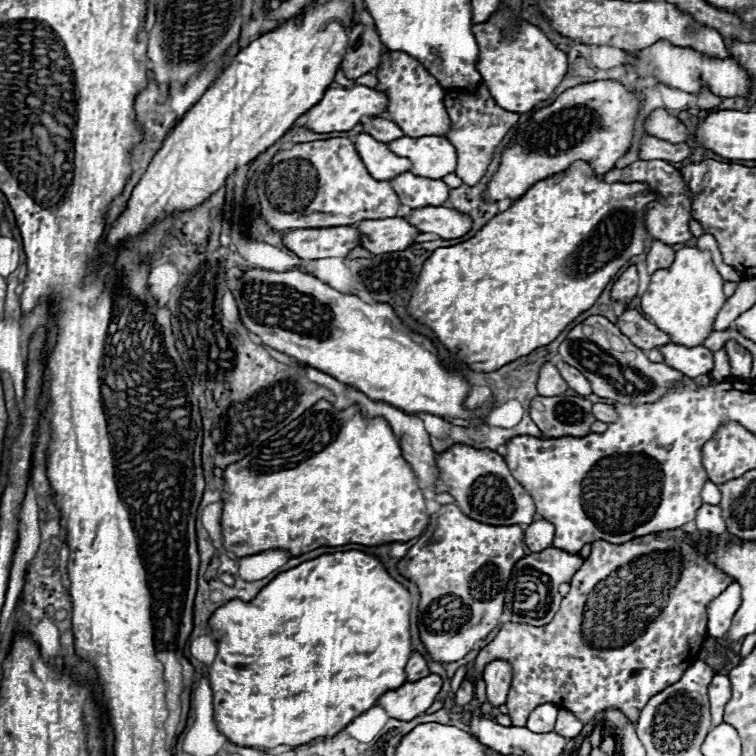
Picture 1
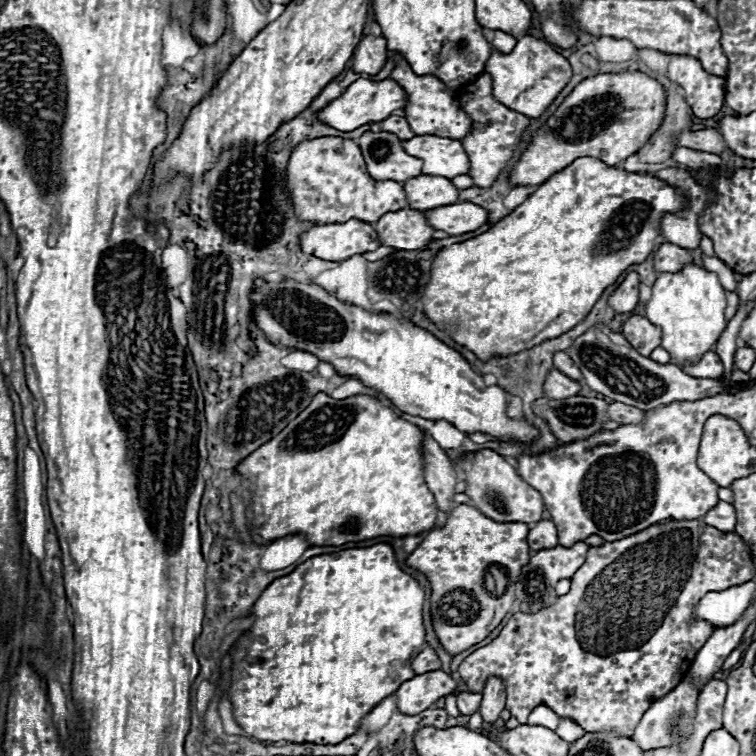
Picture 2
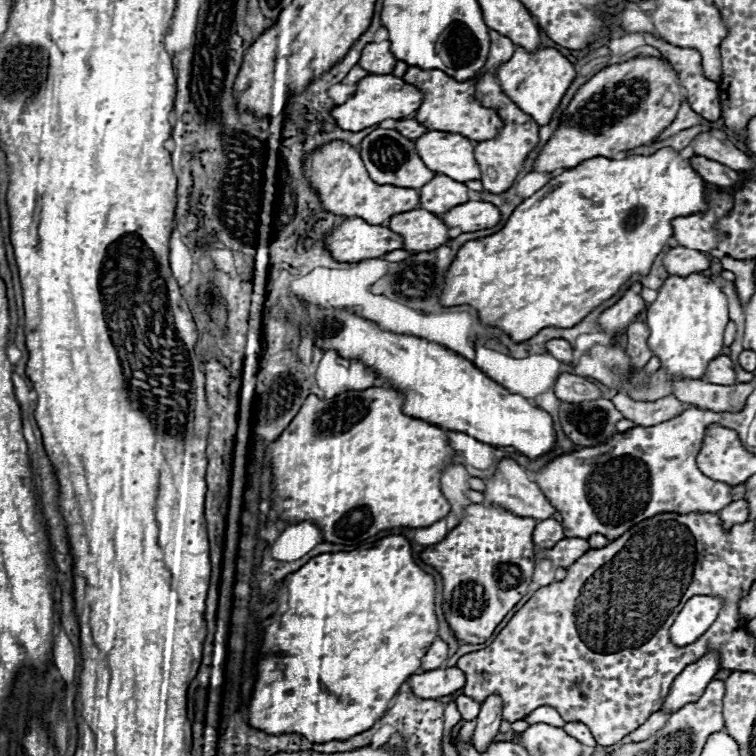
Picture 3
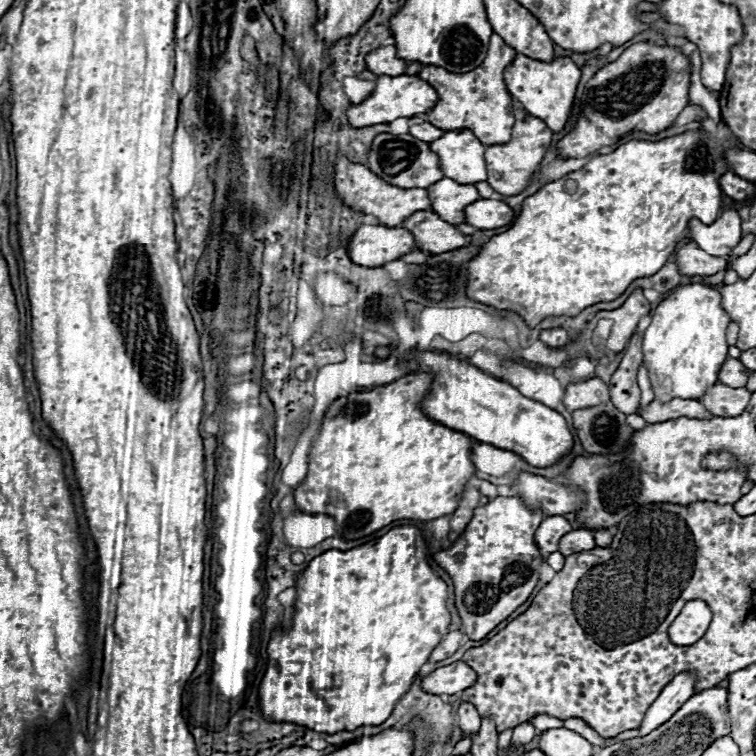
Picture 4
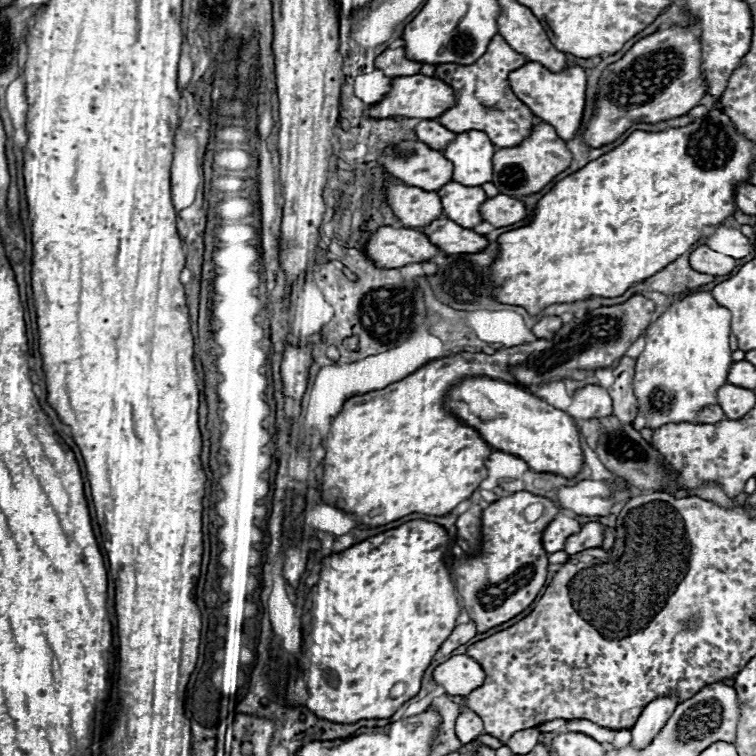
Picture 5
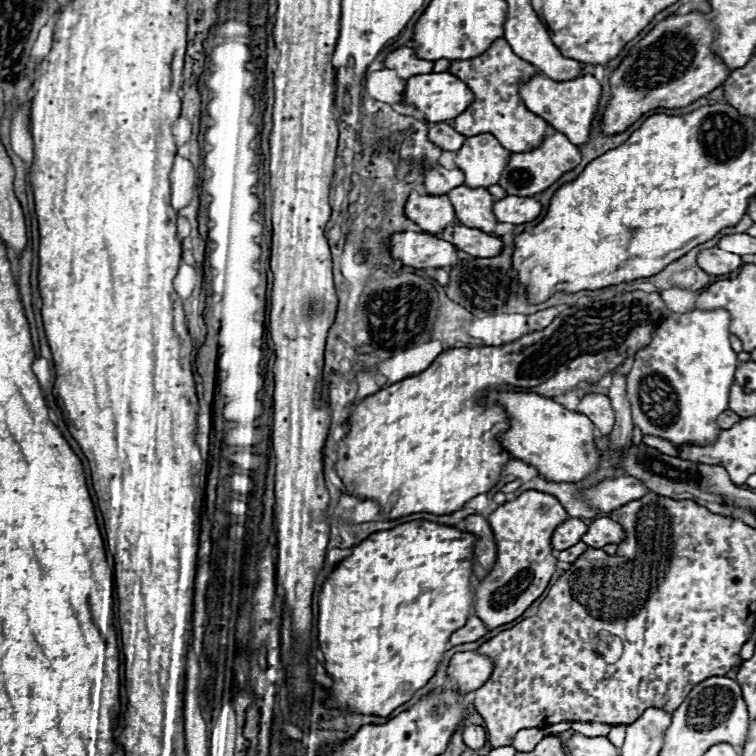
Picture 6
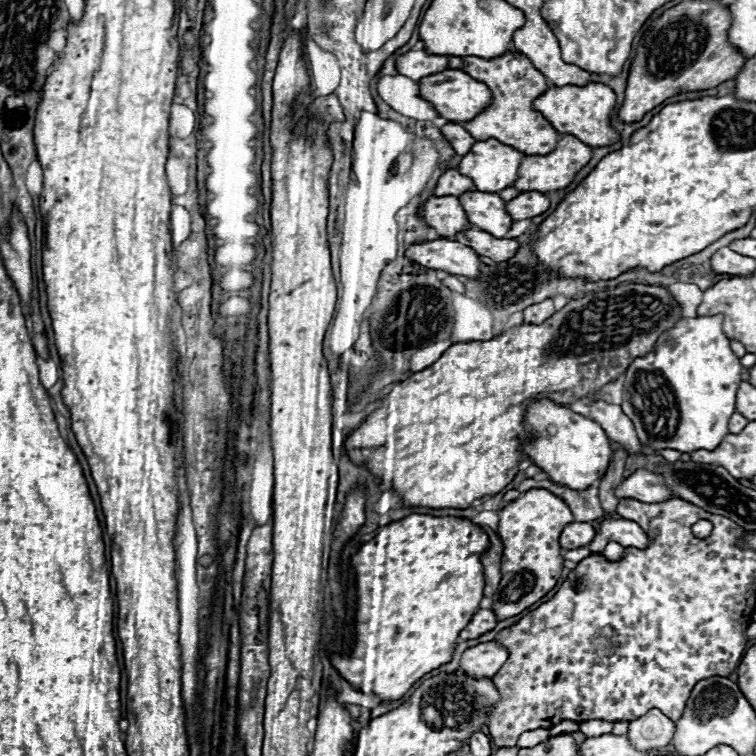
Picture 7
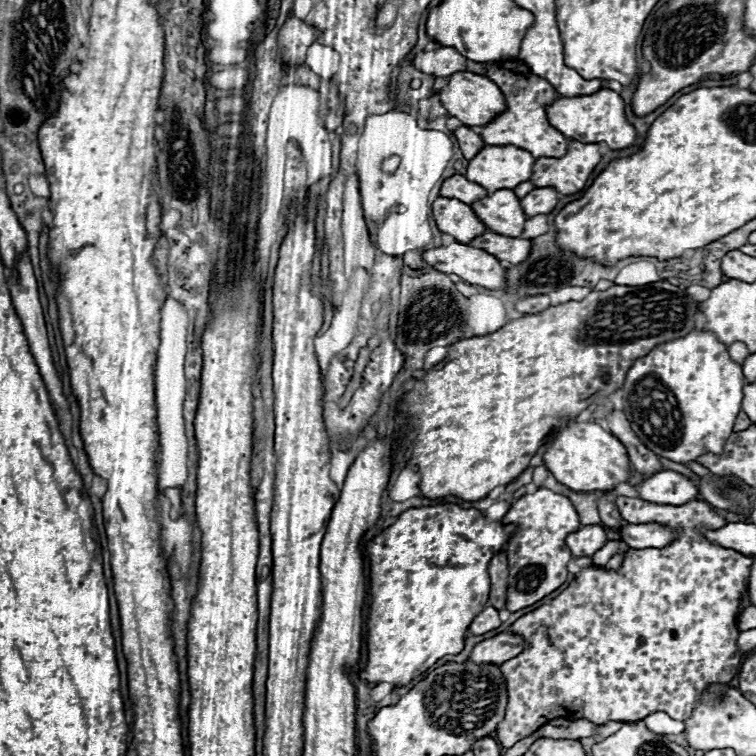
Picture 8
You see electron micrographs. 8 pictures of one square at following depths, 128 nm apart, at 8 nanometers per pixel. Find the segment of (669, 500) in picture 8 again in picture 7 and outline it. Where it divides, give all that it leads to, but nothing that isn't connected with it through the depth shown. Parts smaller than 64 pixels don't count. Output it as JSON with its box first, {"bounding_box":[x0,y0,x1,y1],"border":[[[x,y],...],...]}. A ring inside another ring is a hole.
{"bounding_box":[616,468,672,504],"border":[[[640,468],[616,488],[616,498],[634,498],[646,504],[654,504],[670,500],[672,492],[664,486],[664,482],[660,482],[658,474]]]}

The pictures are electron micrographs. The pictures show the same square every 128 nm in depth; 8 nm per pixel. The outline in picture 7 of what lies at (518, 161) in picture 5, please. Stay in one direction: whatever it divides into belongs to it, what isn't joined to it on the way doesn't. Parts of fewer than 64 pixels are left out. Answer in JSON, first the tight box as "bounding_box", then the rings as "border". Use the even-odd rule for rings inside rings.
{"bounding_box":[514,136,592,192],"border":[[[562,136],[556,144],[556,148],[546,154],[546,156],[524,156],[518,168],[518,178],[514,180],[514,188],[518,188],[520,192],[552,192],[552,190],[560,190],[566,188],[572,178],[588,164],[588,160],[592,158],[592,146],[582,144],[580,140],[572,138],[572,136]]]}

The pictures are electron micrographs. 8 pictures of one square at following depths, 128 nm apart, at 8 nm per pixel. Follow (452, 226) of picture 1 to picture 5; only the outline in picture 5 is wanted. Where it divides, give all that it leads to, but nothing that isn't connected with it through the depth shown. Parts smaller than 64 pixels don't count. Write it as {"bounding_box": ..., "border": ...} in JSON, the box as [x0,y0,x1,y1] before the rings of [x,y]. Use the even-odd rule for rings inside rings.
{"bounding_box":[480,194,526,228],"border":[[[498,194],[494,198],[488,198],[482,202],[480,206],[480,216],[484,222],[502,228],[502,226],[510,226],[514,222],[520,222],[526,218],[526,208],[520,200],[506,196],[506,194]]]}

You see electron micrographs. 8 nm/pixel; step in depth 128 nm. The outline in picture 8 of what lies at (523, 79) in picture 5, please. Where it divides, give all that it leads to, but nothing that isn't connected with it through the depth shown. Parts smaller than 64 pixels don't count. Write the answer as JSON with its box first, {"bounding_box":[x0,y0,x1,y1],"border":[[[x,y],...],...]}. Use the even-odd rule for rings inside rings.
{"bounding_box":[546,90,636,150],"border":[[[598,90],[594,94],[580,96],[558,96],[552,104],[546,106],[546,114],[550,124],[560,130],[570,140],[580,140],[586,144],[608,144],[612,150],[622,150],[636,142],[636,130],[624,118],[624,102],[614,90]]]}

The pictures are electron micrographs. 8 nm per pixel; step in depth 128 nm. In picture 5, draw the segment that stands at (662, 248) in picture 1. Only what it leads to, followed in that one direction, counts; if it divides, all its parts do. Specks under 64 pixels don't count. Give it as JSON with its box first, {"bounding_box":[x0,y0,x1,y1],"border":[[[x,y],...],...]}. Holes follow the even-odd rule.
{"bounding_box":[688,246,736,276],"border":[[[698,246],[690,258],[688,258],[690,266],[696,272],[702,274],[710,274],[710,276],[722,276],[722,274],[730,274],[736,266],[734,258],[728,258],[726,254],[716,254],[714,250],[710,250],[708,246]]]}

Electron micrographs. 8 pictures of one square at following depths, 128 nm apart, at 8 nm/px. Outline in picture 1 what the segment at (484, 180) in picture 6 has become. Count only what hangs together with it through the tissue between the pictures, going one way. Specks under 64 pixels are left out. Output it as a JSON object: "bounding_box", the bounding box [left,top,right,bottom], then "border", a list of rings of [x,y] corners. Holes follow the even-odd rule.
{"bounding_box":[388,136,456,178],"border":[[[420,136],[420,138],[396,138],[388,142],[388,148],[412,162],[410,172],[424,178],[444,178],[456,170],[456,148],[444,136]]]}

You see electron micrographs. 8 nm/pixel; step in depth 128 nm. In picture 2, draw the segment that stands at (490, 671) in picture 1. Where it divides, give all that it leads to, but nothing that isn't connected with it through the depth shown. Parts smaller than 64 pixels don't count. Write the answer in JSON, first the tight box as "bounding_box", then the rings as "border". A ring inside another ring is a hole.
{"bounding_box":[480,676,506,724],"border":[[[490,676],[486,680],[486,686],[484,686],[484,692],[482,694],[484,694],[482,704],[480,704],[482,718],[484,718],[484,722],[492,724],[492,722],[498,720],[500,712],[504,710],[504,702],[506,702],[504,682],[498,676]]]}

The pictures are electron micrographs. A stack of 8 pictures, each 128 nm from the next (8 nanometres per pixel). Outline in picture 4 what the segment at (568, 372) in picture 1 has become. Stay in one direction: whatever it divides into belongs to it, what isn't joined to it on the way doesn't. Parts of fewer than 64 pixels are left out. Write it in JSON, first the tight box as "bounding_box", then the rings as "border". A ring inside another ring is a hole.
{"bounding_box":[540,328,570,348],"border":[[[564,328],[544,330],[544,332],[540,334],[540,340],[542,340],[546,346],[550,346],[550,348],[562,348],[562,346],[566,346],[566,344],[570,342],[570,338],[568,338],[568,334],[566,334]]]}

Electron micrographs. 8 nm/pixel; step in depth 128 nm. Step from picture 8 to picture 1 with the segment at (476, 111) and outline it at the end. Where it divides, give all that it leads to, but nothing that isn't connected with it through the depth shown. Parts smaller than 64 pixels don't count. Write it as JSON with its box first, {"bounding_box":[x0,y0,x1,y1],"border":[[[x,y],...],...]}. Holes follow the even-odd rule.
{"bounding_box":[306,86,388,134],"border":[[[342,86],[338,88],[328,88],[324,92],[324,98],[306,112],[306,128],[316,132],[316,134],[328,134],[328,132],[342,132],[342,130],[352,130],[360,118],[364,116],[380,116],[386,110],[388,98],[380,94],[374,88],[368,86],[354,86],[352,90],[346,90]]]}

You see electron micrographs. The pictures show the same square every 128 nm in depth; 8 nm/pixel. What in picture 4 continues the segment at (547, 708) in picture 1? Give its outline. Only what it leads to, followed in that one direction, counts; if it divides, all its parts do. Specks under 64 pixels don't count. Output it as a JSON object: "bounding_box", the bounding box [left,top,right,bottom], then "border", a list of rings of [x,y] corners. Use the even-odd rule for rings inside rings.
{"bounding_box":[530,714,562,732],"border":[[[538,714],[530,720],[534,724],[534,728],[540,732],[540,730],[550,730],[552,726],[562,726],[562,720],[556,718],[556,716],[550,716],[550,714]]]}

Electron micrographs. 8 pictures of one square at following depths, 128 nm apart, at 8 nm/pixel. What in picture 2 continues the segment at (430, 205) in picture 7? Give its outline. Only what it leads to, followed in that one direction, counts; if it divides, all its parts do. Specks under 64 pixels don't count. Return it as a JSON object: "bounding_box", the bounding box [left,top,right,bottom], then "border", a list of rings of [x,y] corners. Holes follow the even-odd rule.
{"bounding_box":[282,136,408,224],"border":[[[326,136],[300,142],[292,150],[282,178],[284,192],[288,192],[294,214],[300,222],[342,224],[356,218],[372,224],[380,214],[408,206],[402,184],[392,180],[376,182],[368,174],[362,152],[354,140]]]}

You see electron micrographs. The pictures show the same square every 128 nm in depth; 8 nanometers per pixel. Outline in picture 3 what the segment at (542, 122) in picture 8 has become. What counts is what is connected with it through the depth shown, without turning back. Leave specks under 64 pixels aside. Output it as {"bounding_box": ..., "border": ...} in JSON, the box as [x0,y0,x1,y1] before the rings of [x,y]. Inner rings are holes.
{"bounding_box":[402,30,514,140],"border":[[[490,30],[490,38],[492,38],[492,46],[490,46],[490,56],[488,56],[488,62],[484,66],[484,70],[480,70],[480,74],[486,74],[486,72],[496,72],[496,66],[506,62],[512,54],[514,54],[514,44],[510,42],[510,38],[504,38],[502,34]],[[410,66],[406,70],[406,74],[402,76],[402,80],[406,84],[416,86],[422,94],[424,100],[420,104],[420,108],[416,110],[416,120],[426,126],[428,130],[440,130],[440,132],[450,132],[450,134],[462,134],[468,140],[488,140],[494,138],[502,126],[500,116],[494,110],[488,110],[484,106],[480,106],[480,102],[476,102],[476,82],[478,82],[480,74],[476,74],[476,78],[470,78],[468,82],[456,82],[454,78],[448,78],[444,72],[440,70],[420,70],[416,66]]]}

